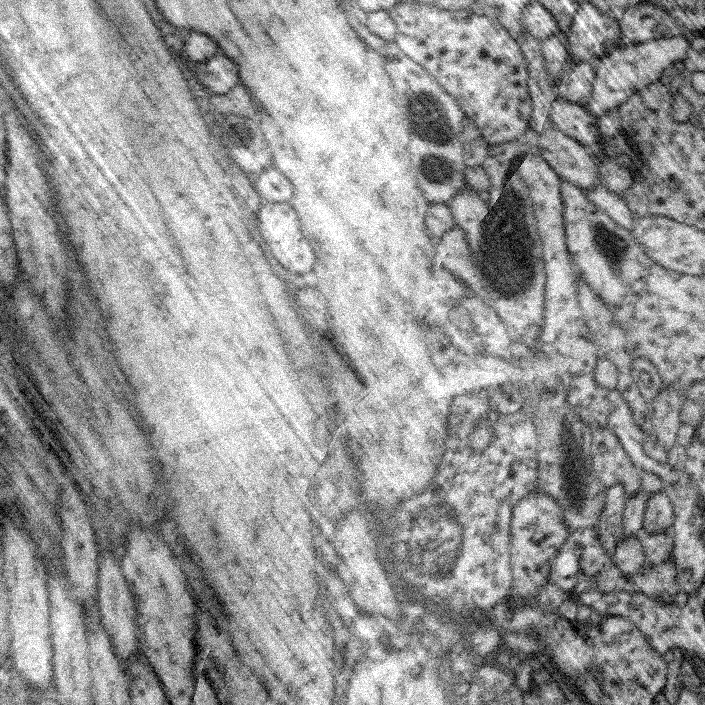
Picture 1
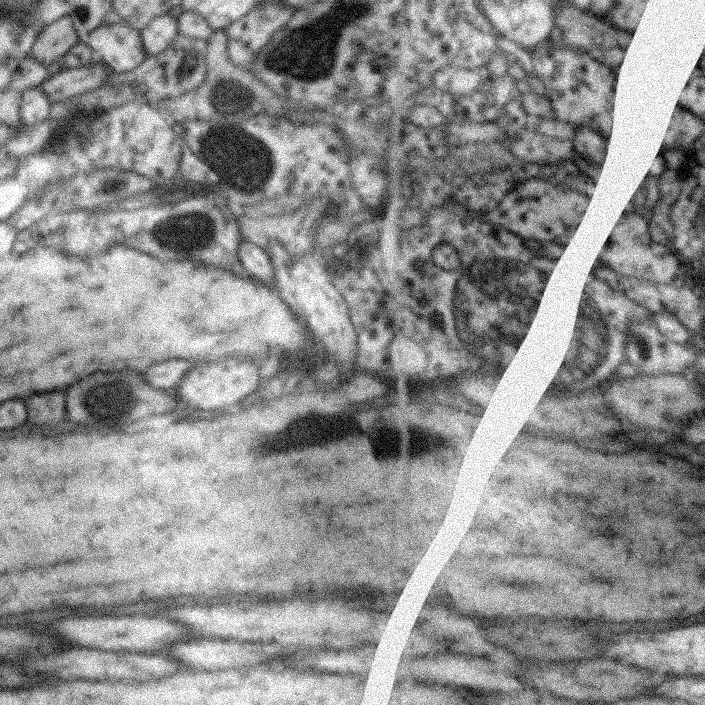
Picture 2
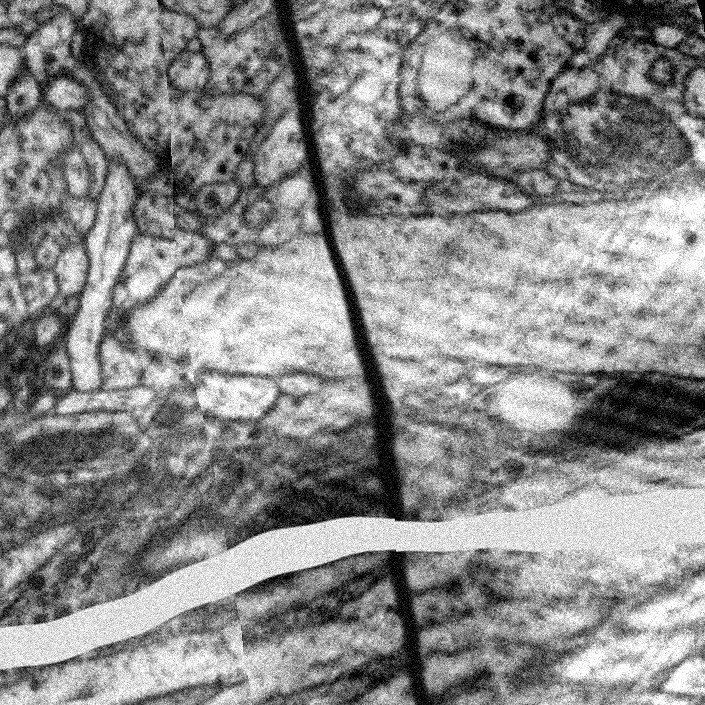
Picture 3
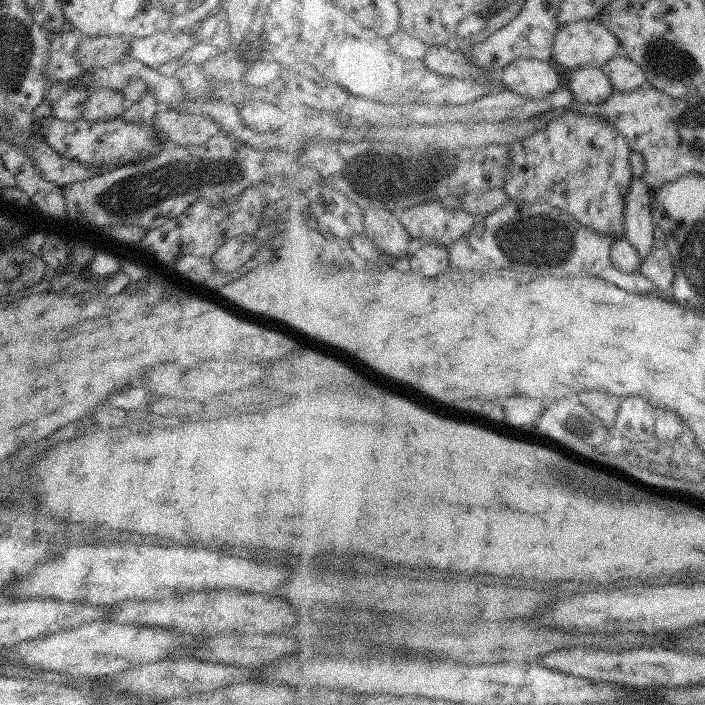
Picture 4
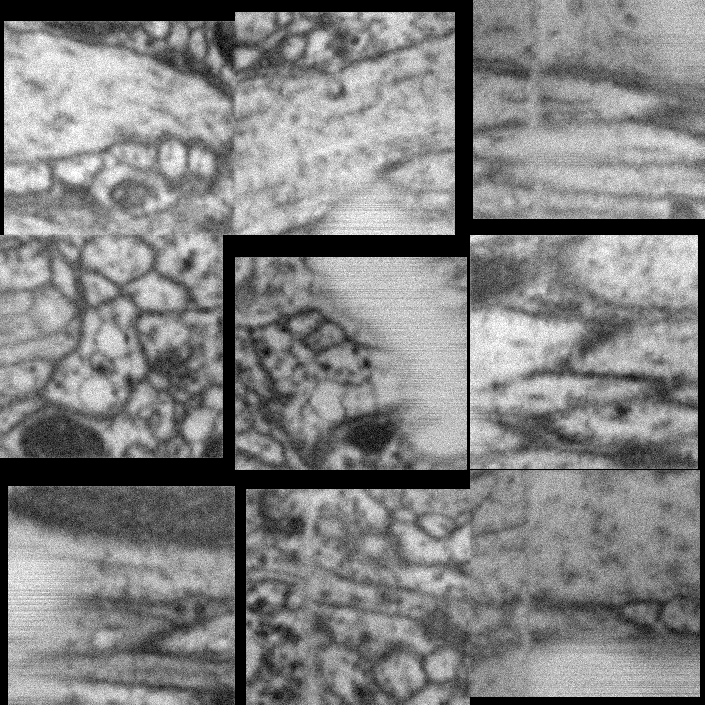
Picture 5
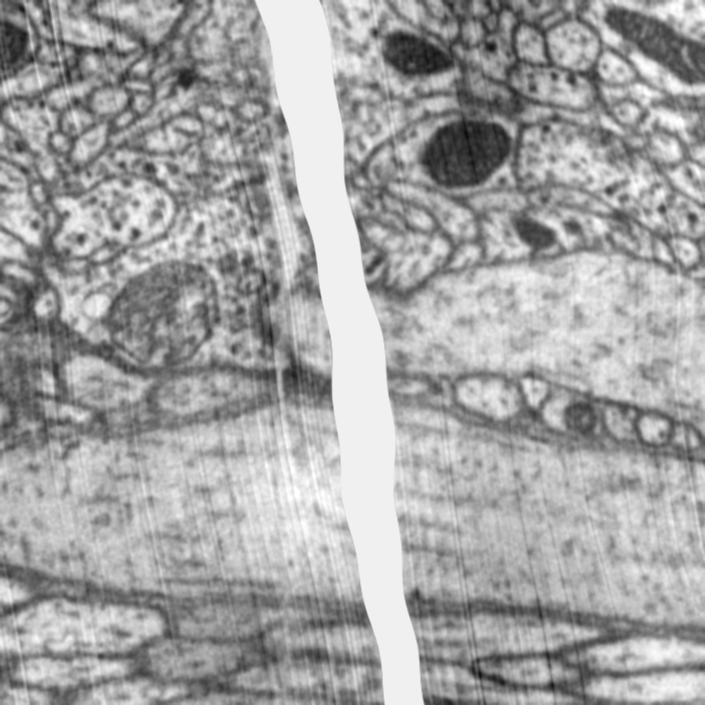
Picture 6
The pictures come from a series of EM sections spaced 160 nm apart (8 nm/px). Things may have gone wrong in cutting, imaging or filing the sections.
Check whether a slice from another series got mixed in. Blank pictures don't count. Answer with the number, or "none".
none

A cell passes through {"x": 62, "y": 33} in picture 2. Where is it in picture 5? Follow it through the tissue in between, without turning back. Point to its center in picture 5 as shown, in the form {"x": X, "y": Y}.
{"x": 153, "y": 293}

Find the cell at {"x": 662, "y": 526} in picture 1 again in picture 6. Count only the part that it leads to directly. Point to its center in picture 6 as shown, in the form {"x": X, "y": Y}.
{"x": 107, "y": 101}

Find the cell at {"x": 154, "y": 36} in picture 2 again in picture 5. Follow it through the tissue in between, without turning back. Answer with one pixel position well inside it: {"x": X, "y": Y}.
{"x": 53, "y": 311}

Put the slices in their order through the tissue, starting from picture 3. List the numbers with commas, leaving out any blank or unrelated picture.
3, 5, 4, 1, 6, 2

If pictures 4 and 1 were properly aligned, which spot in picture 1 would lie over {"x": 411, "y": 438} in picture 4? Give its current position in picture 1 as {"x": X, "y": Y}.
{"x": 248, "y": 316}

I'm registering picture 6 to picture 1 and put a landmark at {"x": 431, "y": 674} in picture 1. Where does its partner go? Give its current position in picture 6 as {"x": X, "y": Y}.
{"x": 23, "y": 354}

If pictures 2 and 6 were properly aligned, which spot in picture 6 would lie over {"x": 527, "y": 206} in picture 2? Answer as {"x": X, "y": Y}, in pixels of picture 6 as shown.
{"x": 151, "y": 204}

